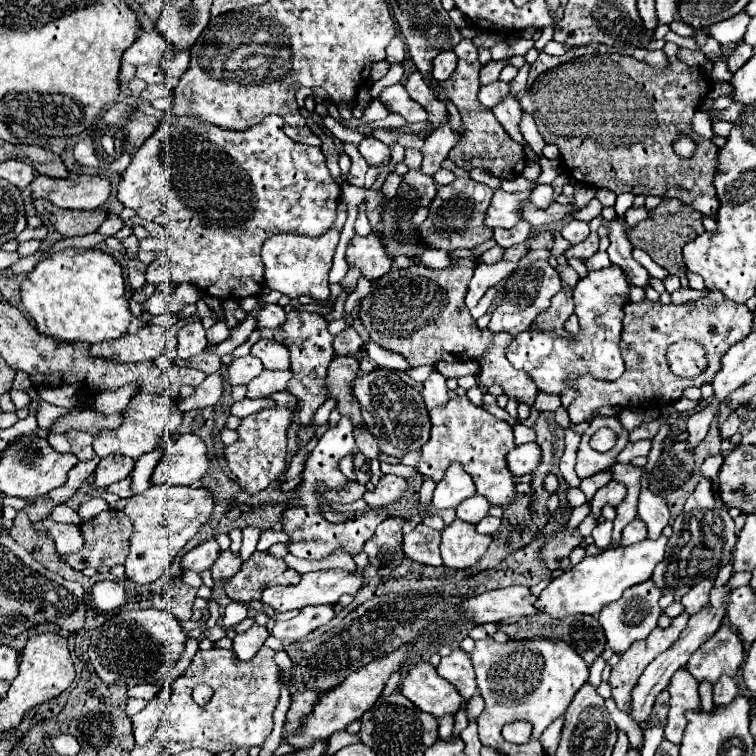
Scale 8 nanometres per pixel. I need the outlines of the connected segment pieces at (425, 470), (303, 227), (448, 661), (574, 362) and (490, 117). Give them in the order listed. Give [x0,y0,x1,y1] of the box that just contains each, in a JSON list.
[[418,395,518,509],[118,113,340,301],[436,649,476,699],[508,265,630,395],[440,39,526,179]]

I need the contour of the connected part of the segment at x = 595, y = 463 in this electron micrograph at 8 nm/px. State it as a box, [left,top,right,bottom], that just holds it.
[576,417,628,479]

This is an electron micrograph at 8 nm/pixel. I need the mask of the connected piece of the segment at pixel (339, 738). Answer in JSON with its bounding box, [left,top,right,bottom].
[336,729,360,751]

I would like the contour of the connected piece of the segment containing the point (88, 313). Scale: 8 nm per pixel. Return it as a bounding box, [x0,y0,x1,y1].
[22,249,132,345]

